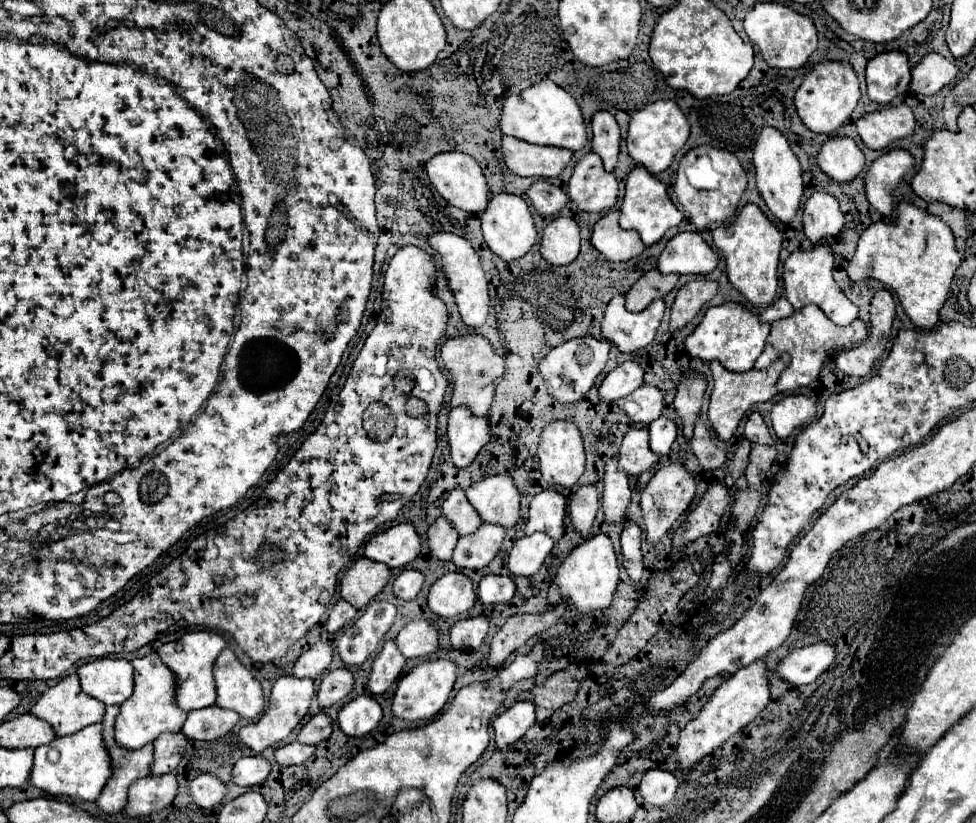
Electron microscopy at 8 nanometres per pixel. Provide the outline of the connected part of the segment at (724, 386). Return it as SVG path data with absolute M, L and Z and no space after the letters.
M782 354L780 358L776 358L766 370L748 370L748 372L742 372L742 374L736 374L736 372L728 372L718 360L710 362L710 370L712 370L712 378L714 378L714 388L712 388L712 398L710 398L710 410L708 410L708 418L710 418L710 424L712 428L716 430L718 438L720 440L730 440L744 416L744 412L756 404L756 402L764 402L764 400L770 400L774 398L778 392L776 392L776 382L778 382L778 376L780 372L788 366L790 358L788 354Z

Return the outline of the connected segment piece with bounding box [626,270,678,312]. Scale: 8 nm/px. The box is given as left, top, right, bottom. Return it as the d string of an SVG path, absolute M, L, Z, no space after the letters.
M650 270L644 274L628 292L626 292L626 308L630 312L642 312L656 298L664 298L678 282L678 274L660 274L660 270Z

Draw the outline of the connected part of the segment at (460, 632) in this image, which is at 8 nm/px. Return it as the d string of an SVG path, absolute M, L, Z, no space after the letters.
M486 616L462 618L452 626L450 642L456 650L470 652L470 650L476 650L482 646L486 634L488 634L488 618Z

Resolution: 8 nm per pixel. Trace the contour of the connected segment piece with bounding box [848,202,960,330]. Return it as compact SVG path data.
M900 202L894 222L874 222L862 232L856 254L848 266L848 278L880 280L896 292L910 320L918 328L930 330L938 322L938 310L948 298L950 282L958 264L960 254L956 252L950 226L938 216L922 212L914 204Z

